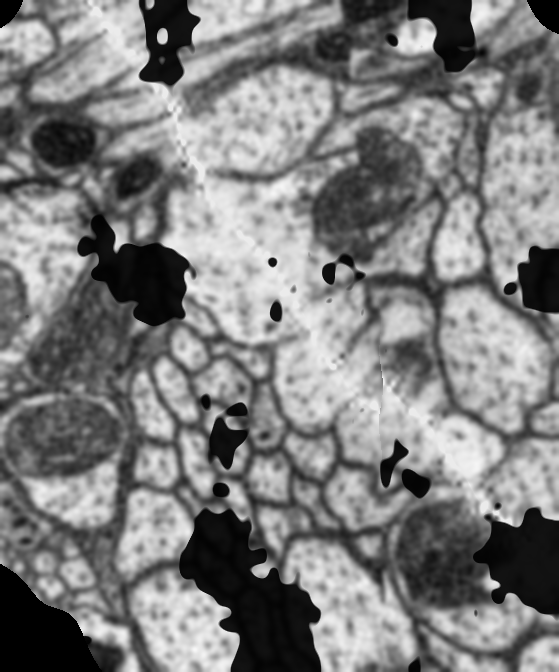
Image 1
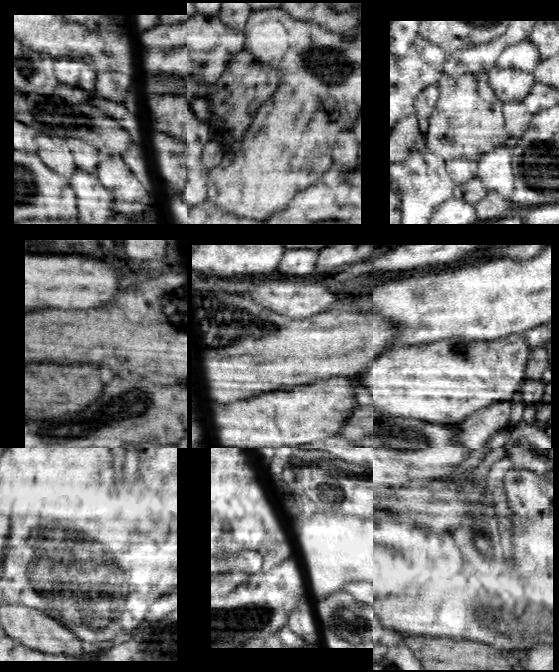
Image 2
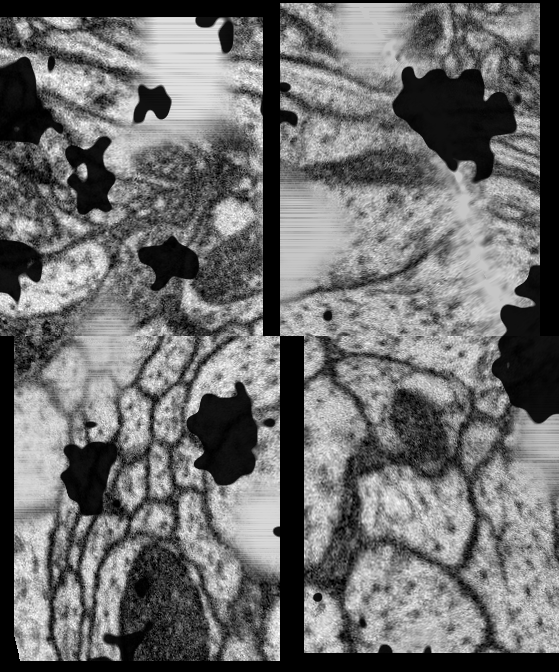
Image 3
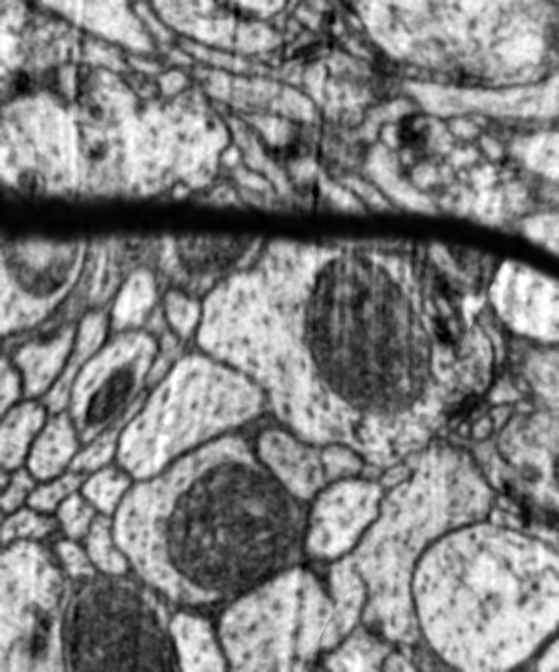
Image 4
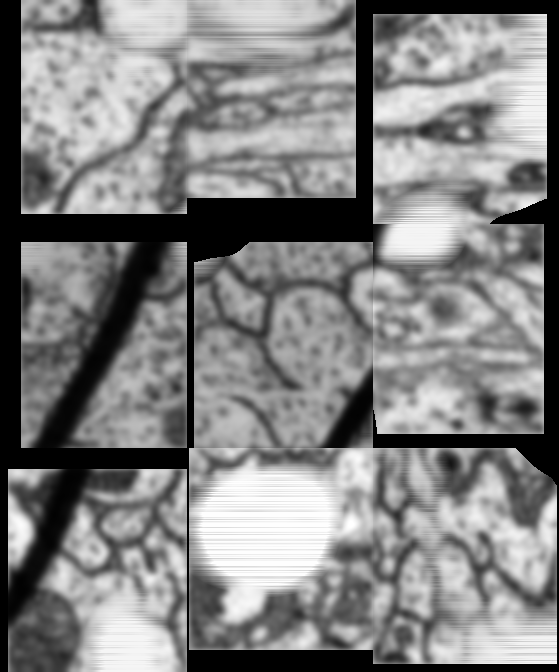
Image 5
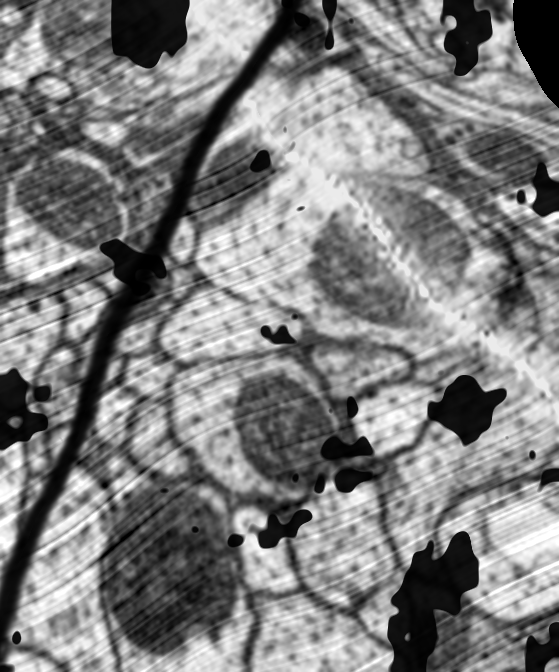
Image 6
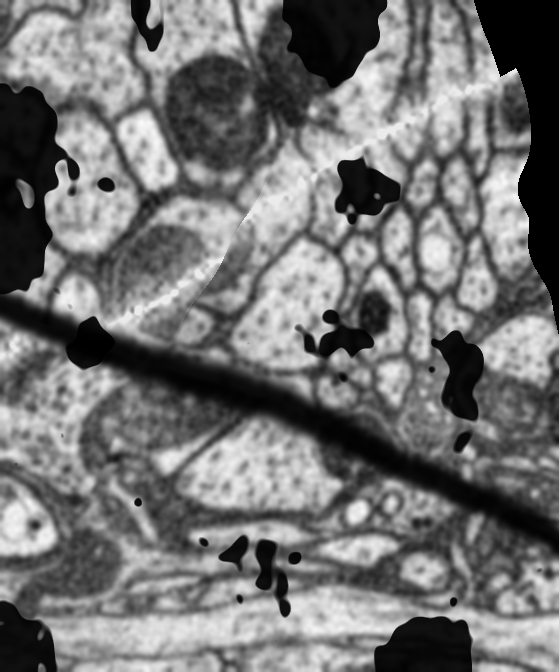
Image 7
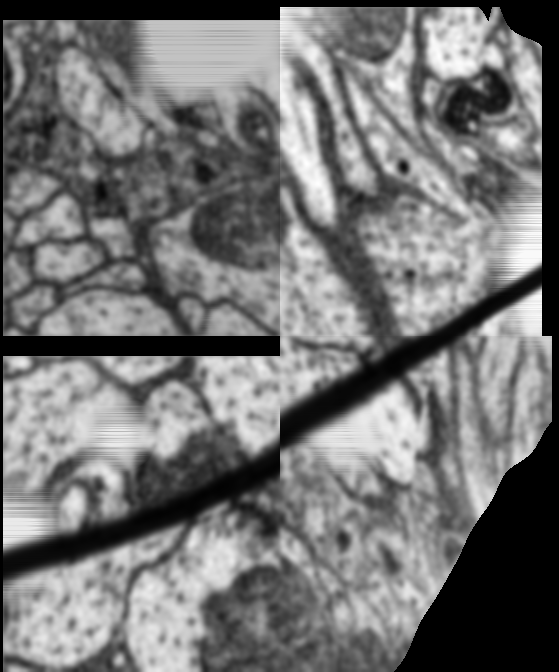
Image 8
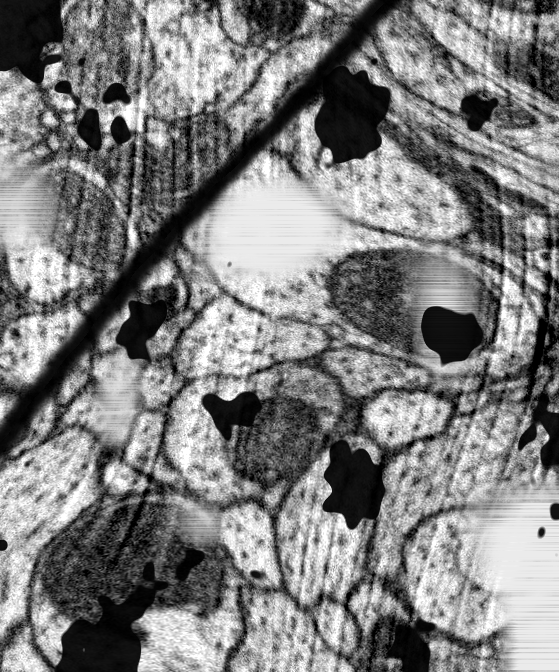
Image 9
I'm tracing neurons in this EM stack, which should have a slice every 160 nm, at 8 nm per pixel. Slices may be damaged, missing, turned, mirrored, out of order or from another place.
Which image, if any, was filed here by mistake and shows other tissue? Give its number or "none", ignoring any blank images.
2

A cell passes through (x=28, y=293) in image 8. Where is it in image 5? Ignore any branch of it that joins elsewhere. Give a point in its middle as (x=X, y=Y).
(x=374, y=596)

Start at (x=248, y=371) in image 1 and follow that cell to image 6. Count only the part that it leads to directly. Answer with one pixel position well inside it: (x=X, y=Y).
(x=182, y=277)

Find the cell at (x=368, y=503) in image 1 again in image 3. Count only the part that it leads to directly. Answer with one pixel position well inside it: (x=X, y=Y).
(x=219, y=566)

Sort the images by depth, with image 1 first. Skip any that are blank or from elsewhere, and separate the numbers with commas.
1, 9, 6, 4, 7, 5, 3, 8

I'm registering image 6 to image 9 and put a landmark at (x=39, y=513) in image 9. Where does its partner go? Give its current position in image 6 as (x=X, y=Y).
(x=82, y=532)

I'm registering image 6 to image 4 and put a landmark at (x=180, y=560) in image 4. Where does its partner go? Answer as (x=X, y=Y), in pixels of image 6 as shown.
(x=239, y=460)

